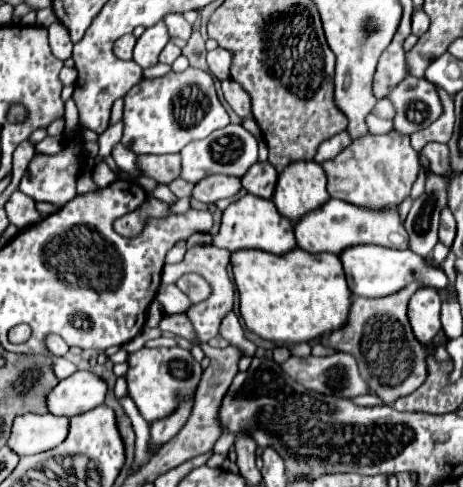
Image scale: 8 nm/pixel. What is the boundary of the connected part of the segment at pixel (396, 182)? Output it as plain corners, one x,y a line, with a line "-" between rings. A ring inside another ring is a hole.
398,131
386,135
364,135
340,151
334,161
324,161
322,169
328,177
330,197
378,209
400,205
402,199
410,195
410,187
418,175
418,153
410,147
410,139

